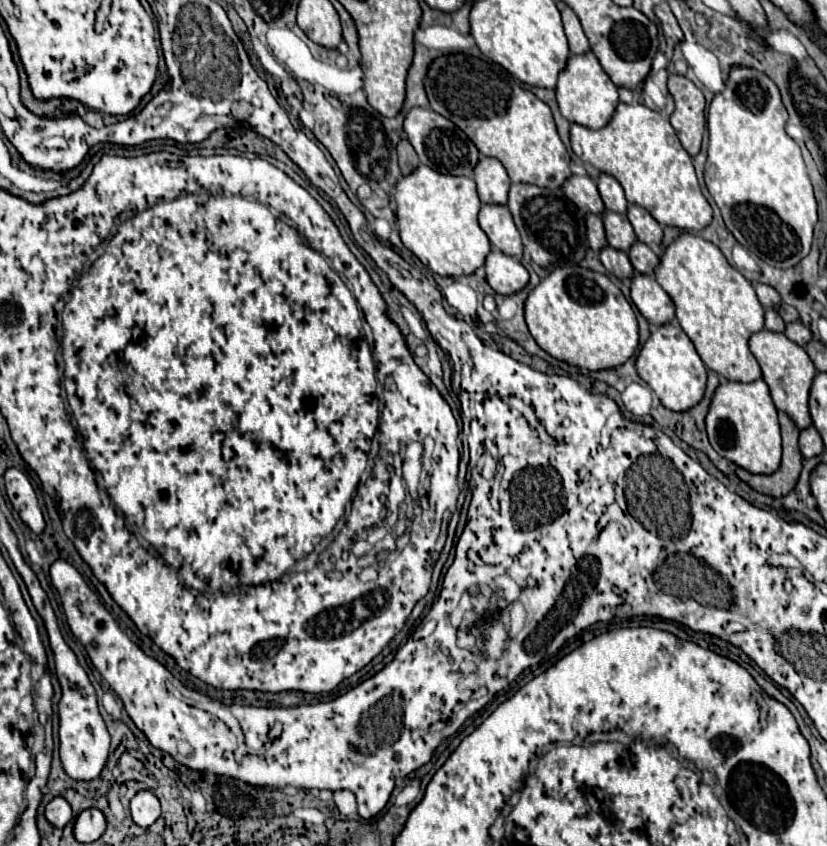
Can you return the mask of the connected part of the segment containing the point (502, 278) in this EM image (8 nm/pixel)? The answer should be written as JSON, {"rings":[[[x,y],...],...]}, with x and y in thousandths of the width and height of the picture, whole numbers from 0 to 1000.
{"rings":[[[595,294],[595,299],[588,306],[585,318],[588,318],[590,337],[605,349],[619,349],[619,346],[631,344],[641,330],[638,320],[626,306],[614,304],[605,299],[602,294]]]}

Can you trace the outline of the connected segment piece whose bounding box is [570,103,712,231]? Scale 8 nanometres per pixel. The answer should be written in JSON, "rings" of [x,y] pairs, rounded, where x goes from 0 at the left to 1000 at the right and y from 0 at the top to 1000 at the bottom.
{"rings":[[[750,122],[740,143],[723,155],[692,148],[689,167],[694,181],[706,193],[740,207],[752,219],[757,235],[779,245],[798,266],[810,266],[827,273],[846,273],[859,266],[861,245],[846,226],[837,186],[822,171],[810,143],[796,131],[788,131],[774,122]]]}

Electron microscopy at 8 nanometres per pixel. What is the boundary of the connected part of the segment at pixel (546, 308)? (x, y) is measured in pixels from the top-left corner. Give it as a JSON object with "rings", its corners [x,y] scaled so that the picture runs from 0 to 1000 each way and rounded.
{"rings":[[[672,316],[636,353],[636,379],[646,403],[667,422],[701,436],[728,439],[755,431],[771,413],[771,379],[752,344],[728,323]]]}

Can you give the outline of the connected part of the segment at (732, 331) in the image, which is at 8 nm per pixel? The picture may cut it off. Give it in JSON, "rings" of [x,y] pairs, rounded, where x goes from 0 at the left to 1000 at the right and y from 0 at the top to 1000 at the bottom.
{"rings":[[[825,275],[803,297],[791,327],[813,351],[817,377],[856,436],[880,450],[909,453],[921,448],[919,431],[907,417],[904,401],[909,394],[924,389],[924,363],[909,335],[878,309],[866,290],[844,278]]]}

